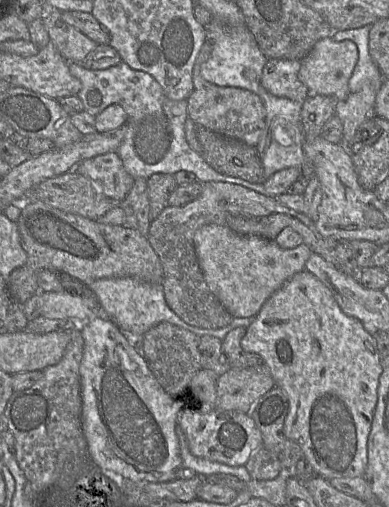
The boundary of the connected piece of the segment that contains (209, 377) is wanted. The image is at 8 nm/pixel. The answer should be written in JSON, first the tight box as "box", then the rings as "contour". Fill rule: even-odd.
{"box":[181,369,217,411],"contour":[[[200,369],[192,378],[187,395],[184,392],[181,392],[186,400],[189,400],[191,403],[188,406],[188,409],[200,404],[203,406],[201,411],[210,411],[214,409],[216,396],[217,396],[217,378],[213,371]]]}

